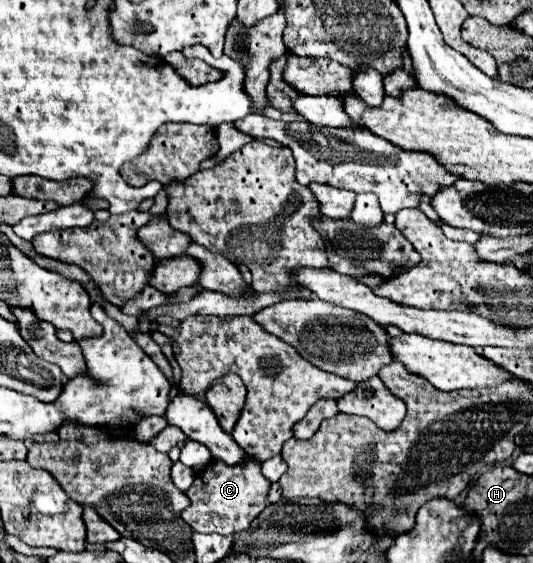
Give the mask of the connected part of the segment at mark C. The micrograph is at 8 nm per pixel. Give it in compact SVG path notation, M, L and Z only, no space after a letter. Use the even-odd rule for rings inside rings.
M249 455L243 465L223 465L223 461L211 461L209 467L195 475L193 485L187 489L191 505L183 511L183 521L187 521L199 533L233 535L245 531L267 507L269 487L271 483L261 475L261 461Z

